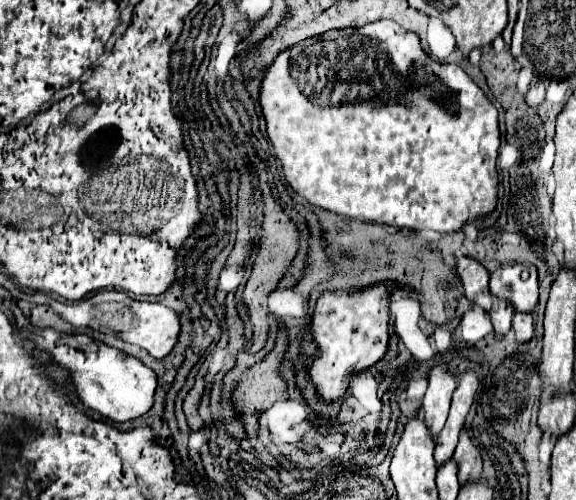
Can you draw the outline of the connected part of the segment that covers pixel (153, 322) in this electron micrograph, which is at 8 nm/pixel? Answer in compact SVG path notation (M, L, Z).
M115 289L99 291L99 293L91 295L89 299L81 299L79 305L61 303L51 297L43 297L41 301L47 303L63 321L67 321L75 327L89 327L99 333L115 335L123 341L129 341L129 343L149 351L149 355L155 359L169 355L177 341L177 335L179 335L179 315L175 311L171 311L169 307L165 307L161 303L131 299L127 293L115 291Z

